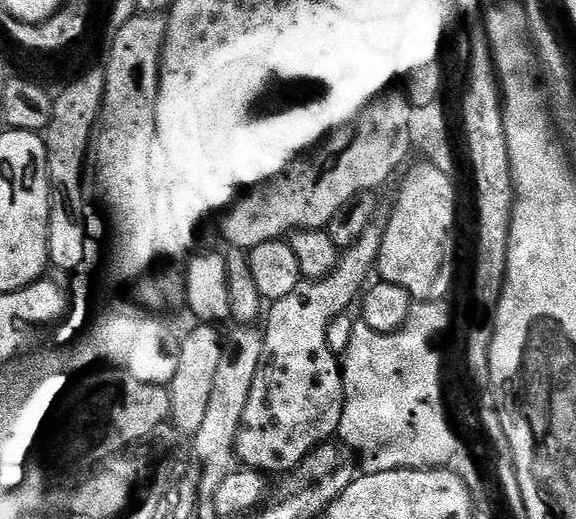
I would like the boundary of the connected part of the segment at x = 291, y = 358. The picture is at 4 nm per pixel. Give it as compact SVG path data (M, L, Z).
M382 227L367 228L359 241L340 255L337 266L328 276L320 280L300 280L290 294L285 294L285 298L274 301L266 309L267 328L262 329L261 366L257 366L257 378L253 378L253 390L249 390L249 403L245 406L245 414L241 414L241 426L235 439L235 454L244 469L264 474L286 474L297 467L314 448L328 443L338 433L345 402L343 370L333 350L329 350L327 327L333 318L344 315L354 300L356 303L360 299L368 283L367 275L370 272L372 275L378 265L382 241Z

